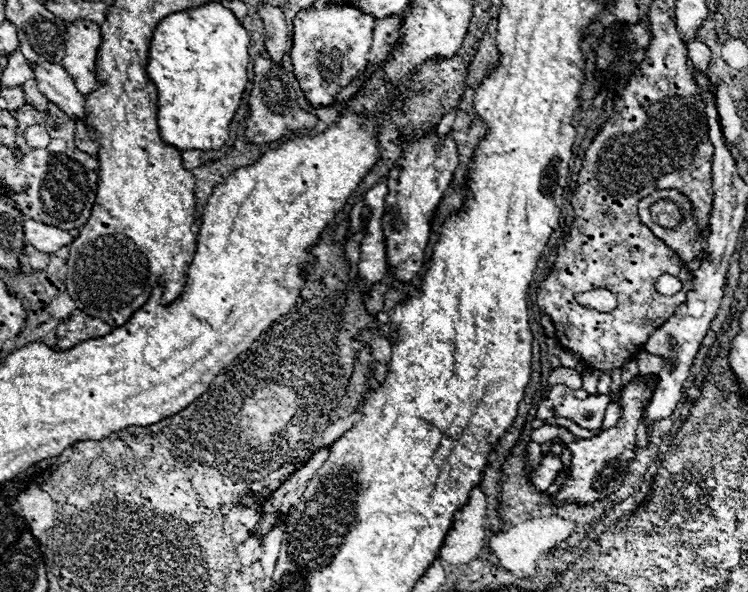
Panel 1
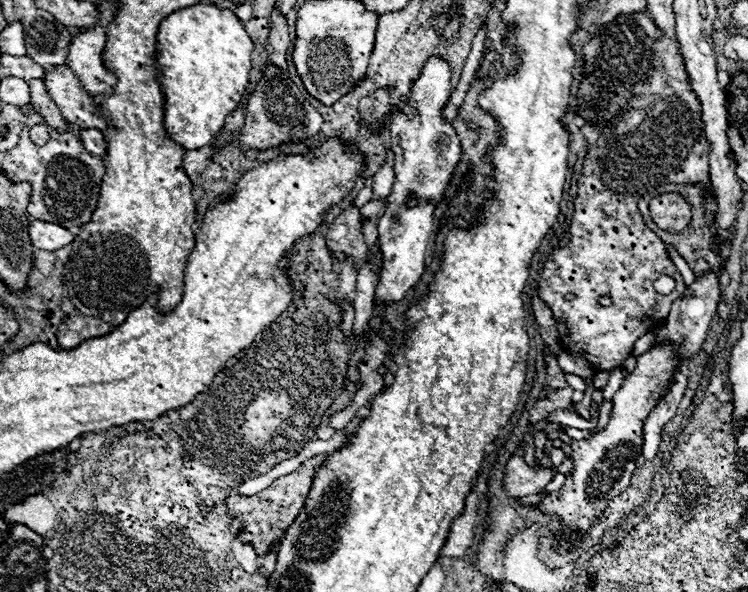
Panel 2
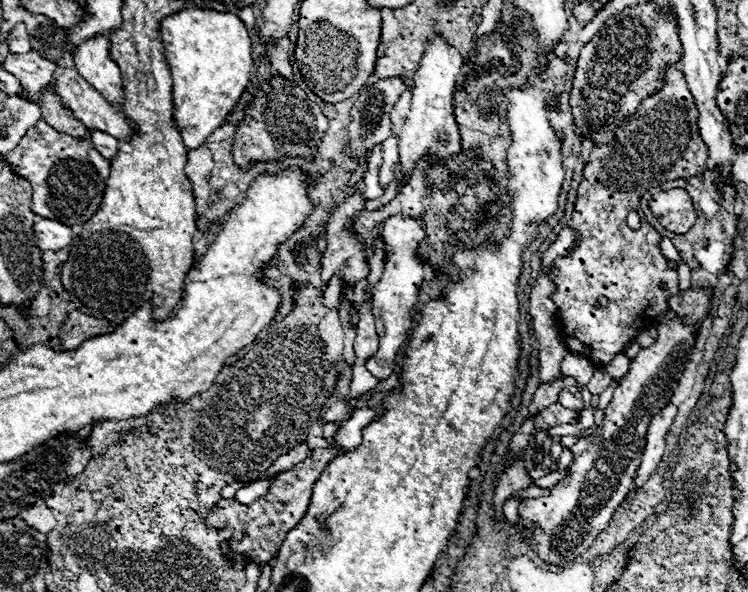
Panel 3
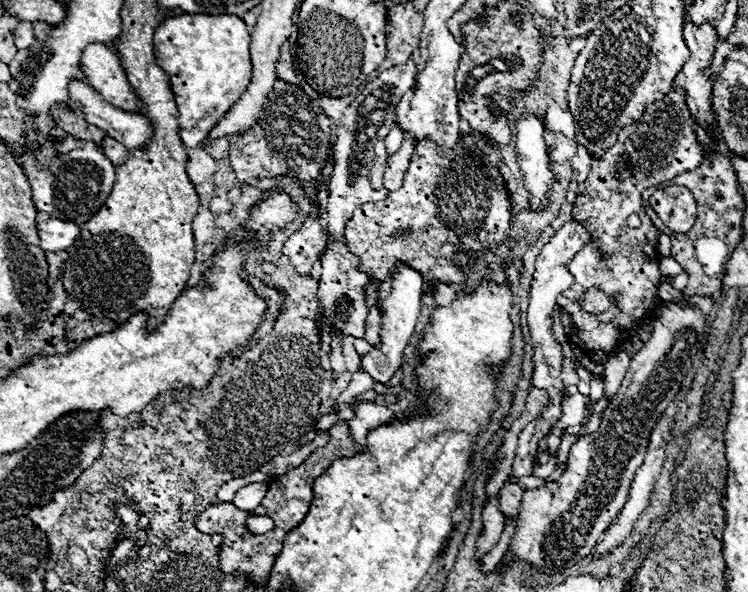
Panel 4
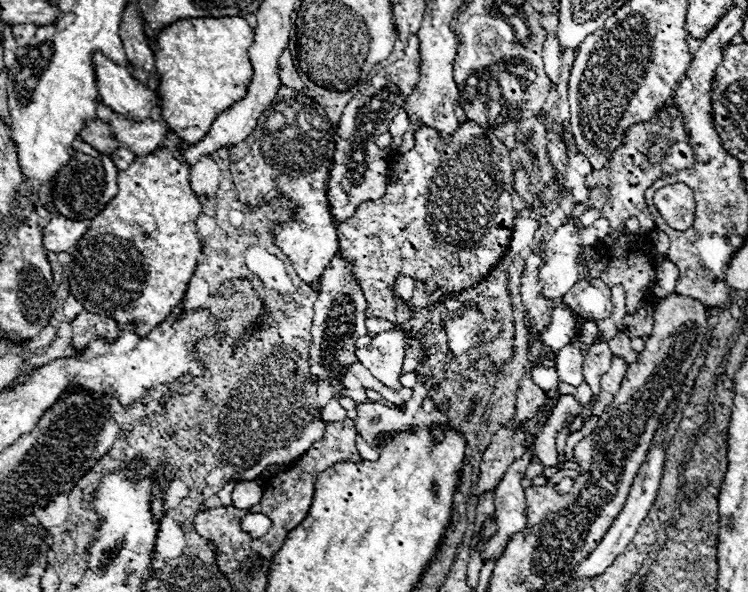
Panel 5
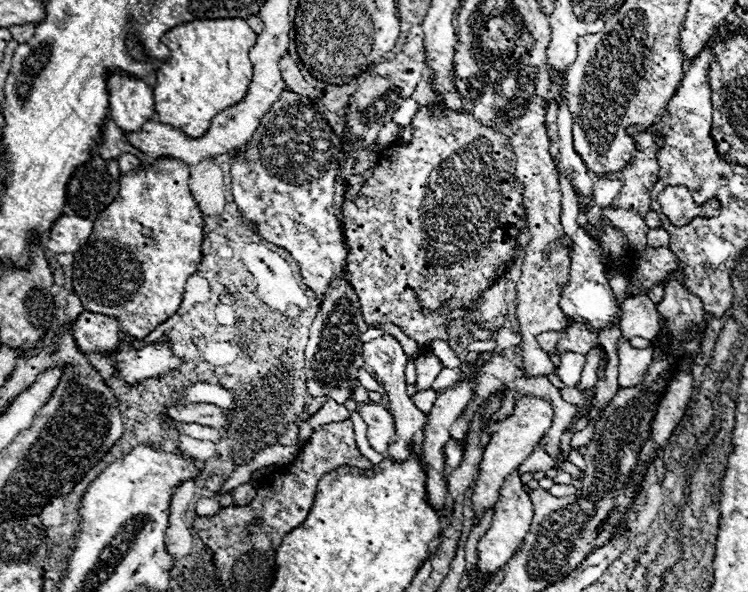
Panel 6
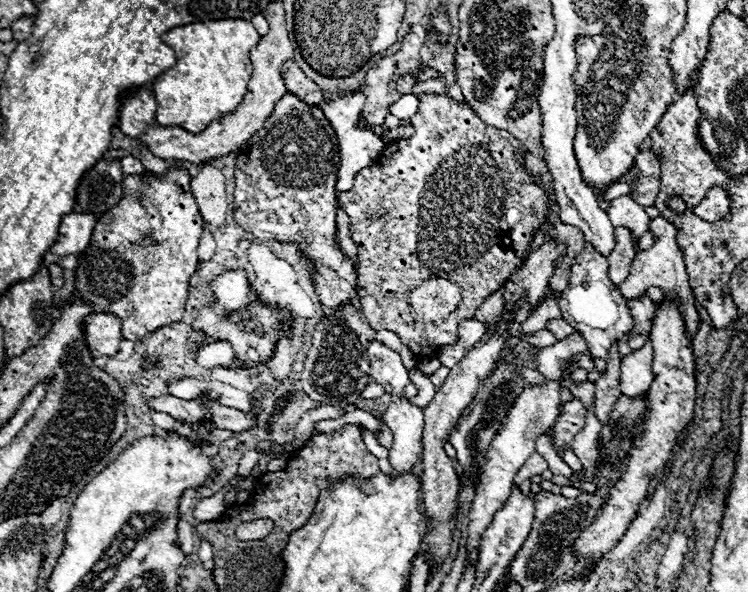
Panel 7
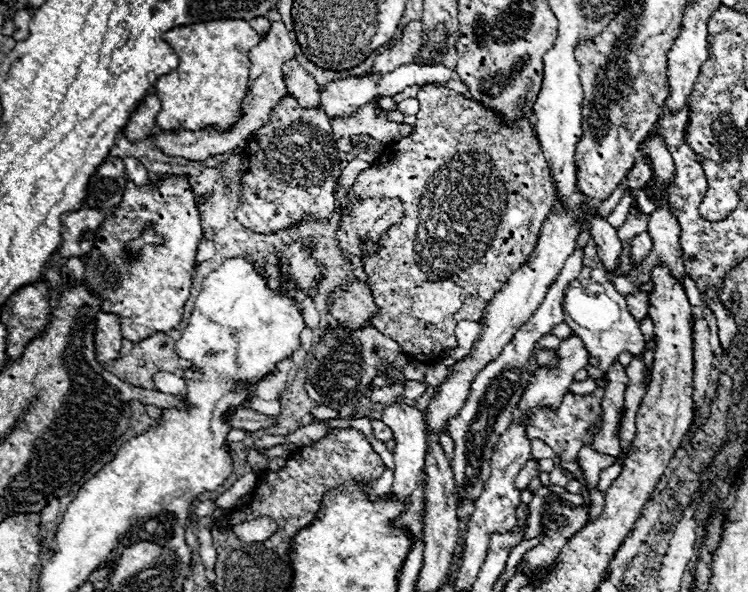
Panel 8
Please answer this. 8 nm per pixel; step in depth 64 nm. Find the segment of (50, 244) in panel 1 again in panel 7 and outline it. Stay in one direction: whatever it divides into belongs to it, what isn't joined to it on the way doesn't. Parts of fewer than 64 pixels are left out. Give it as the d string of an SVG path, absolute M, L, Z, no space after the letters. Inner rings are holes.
M74 212L68 216L62 216L60 238L50 248L50 252L58 254L58 256L84 252L84 248L88 248L88 244L90 244L96 222L98 222L96 216L80 216Z

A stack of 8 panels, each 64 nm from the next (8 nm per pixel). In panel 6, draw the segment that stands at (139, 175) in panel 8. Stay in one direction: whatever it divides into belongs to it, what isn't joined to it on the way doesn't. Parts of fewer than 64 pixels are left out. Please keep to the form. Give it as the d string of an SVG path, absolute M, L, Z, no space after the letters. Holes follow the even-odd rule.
M126 154L126 156L118 156L118 164L120 164L120 170L122 170L122 172L132 172L132 170L136 170L136 166L140 166L142 162L140 162L136 156Z

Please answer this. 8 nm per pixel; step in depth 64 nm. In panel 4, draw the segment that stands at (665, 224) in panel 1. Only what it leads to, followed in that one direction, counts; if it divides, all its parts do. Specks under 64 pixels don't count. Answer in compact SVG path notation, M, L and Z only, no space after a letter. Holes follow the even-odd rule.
M681 185L656 190L650 198L650 206L660 216L660 220L674 232L688 232L696 219L694 196Z

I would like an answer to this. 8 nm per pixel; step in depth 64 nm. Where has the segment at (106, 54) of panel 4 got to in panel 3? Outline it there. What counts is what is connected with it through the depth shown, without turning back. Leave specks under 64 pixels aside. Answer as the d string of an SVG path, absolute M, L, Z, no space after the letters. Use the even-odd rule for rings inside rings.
M106 36L90 38L86 44L78 46L74 54L74 68L108 102L124 104L122 74L110 58L110 40Z

